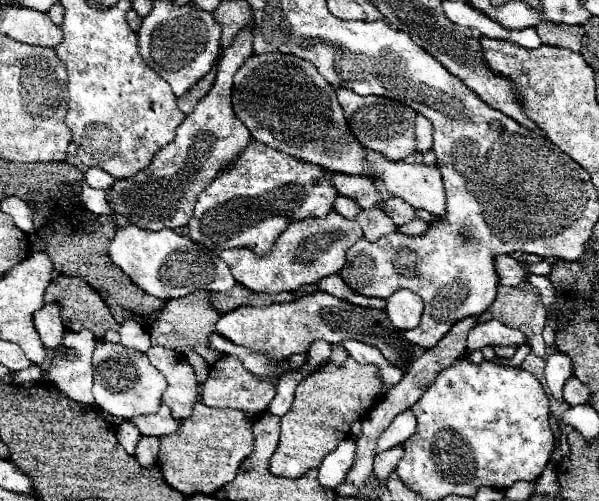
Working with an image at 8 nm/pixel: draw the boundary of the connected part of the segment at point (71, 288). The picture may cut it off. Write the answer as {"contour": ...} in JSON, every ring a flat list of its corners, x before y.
{"contour":[[58,276,56,280,50,282,50,286,46,288,44,294,44,302,56,302,60,304,60,312,62,312,62,322,68,330,82,330,88,328,92,330,98,338,104,336,106,330,118,330,118,324,110,312,110,308,104,304,102,296,90,286,86,284,86,280,78,280,72,276]]}

